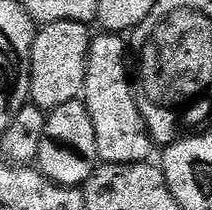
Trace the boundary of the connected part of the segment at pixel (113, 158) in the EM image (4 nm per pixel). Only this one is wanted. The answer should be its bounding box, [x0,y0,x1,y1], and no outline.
[81,31,156,165]

